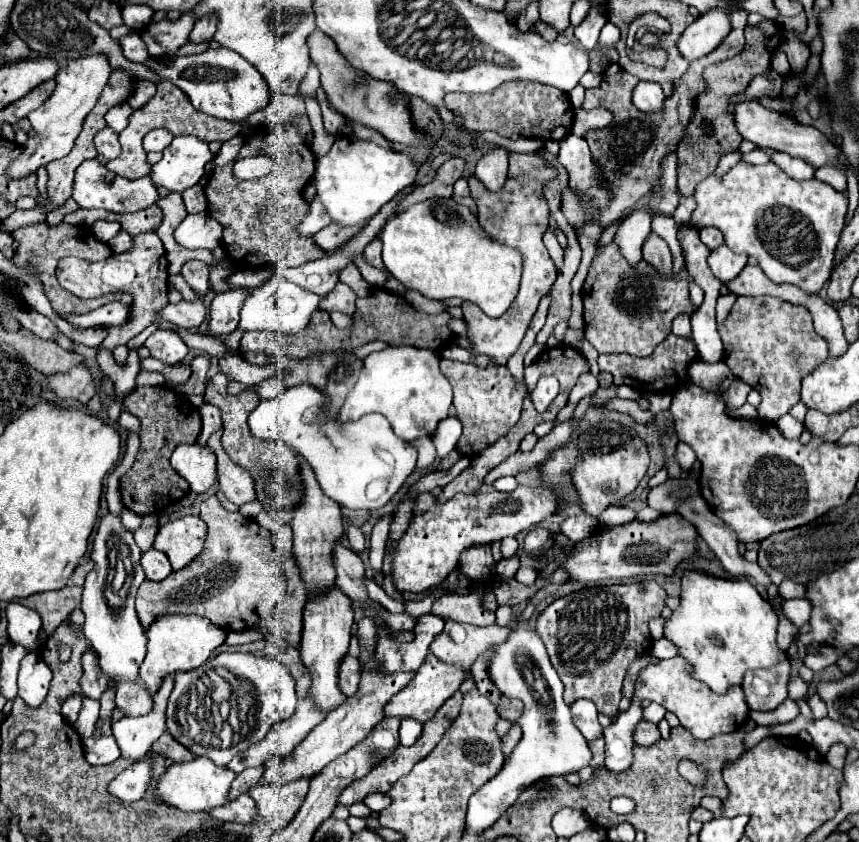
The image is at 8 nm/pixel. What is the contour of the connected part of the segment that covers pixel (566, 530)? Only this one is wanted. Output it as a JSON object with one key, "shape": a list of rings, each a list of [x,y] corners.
{"shape":[[[580,514],[580,516],[570,516],[570,518],[564,518],[562,524],[560,524],[560,532],[572,540],[572,542],[580,542],[584,540],[584,536],[588,536],[588,532],[592,532],[592,528],[598,526],[598,520],[592,520],[590,516],[586,514]]]}

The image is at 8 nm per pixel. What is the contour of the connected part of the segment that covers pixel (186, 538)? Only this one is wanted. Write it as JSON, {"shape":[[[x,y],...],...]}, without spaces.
{"shape":[[[182,516],[160,526],[154,548],[168,556],[172,570],[180,570],[202,552],[204,536],[206,524],[198,516]]]}

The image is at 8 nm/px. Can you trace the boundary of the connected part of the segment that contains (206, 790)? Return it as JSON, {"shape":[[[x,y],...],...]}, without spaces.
{"shape":[[[200,756],[188,762],[170,764],[166,772],[156,780],[156,802],[178,808],[182,812],[208,812],[214,806],[226,804],[226,794],[230,790],[236,774],[228,766],[216,766],[210,758]]]}

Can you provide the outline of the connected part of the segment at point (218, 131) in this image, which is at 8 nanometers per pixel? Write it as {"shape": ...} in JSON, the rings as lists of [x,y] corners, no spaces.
{"shape":[[[158,82],[156,96],[148,104],[144,104],[142,108],[138,108],[138,110],[134,110],[130,114],[128,126],[120,132],[122,152],[120,152],[118,158],[110,160],[106,164],[106,168],[112,170],[118,176],[130,178],[130,180],[138,180],[138,178],[150,176],[150,165],[147,163],[147,153],[143,148],[143,138],[146,136],[146,132],[150,132],[154,128],[166,128],[172,134],[182,134],[182,136],[192,134],[192,136],[198,136],[198,138],[202,138],[206,142],[214,142],[214,140],[226,142],[226,140],[230,140],[230,138],[240,134],[240,128],[236,128],[234,124],[228,124],[226,120],[218,120],[214,116],[208,116],[208,114],[192,108],[188,96],[184,96],[184,92],[180,92],[180,88],[176,88],[174,84]]]}

